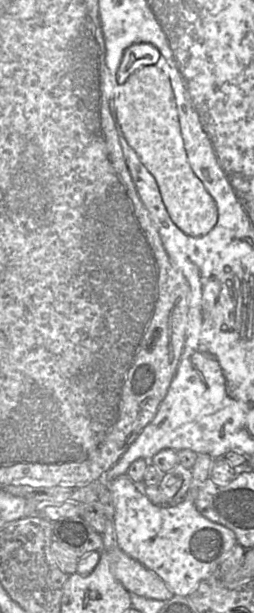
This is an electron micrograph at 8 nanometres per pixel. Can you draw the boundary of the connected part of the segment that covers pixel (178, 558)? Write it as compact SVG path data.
M198 454L192 470L192 482L186 497L174 506L157 506L145 493L140 491L140 484L135 484L126 474L109 482L115 507L114 524L119 548L145 567L155 572L176 596L188 597L199 584L214 574L228 553L237 544L235 533L229 528L212 522L197 510L195 499L203 483L210 478L214 459L208 454Z

